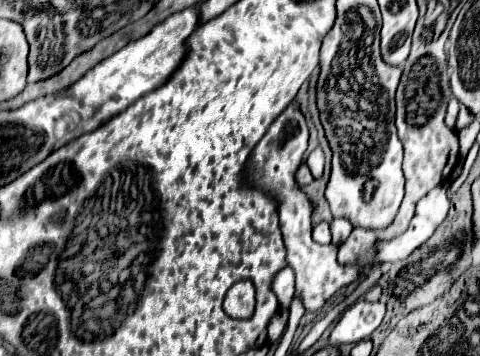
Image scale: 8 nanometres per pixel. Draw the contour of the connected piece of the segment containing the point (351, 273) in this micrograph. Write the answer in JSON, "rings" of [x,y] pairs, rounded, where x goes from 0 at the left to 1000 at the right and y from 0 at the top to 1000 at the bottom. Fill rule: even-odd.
{"rings":[[[608,287],[583,320],[583,331],[575,331],[575,343],[558,360],[550,388],[517,438],[517,455],[508,466],[508,511],[517,511],[529,528],[554,522],[558,551],[579,562],[579,601],[583,601],[583,640],[588,640],[588,663],[596,685],[596,725],[617,764],[617,837],[629,848],[638,876],[658,876],[675,860],[675,848],[700,815],[746,787],[750,758],[742,747],[704,747],[700,702],[658,685],[646,663],[650,573],[642,551],[617,522],[617,506],[613,506],[613,489],[621,466],[629,461],[638,410],[642,410],[642,354],[621,292]]]}

